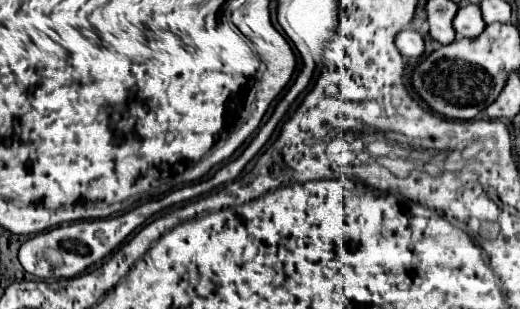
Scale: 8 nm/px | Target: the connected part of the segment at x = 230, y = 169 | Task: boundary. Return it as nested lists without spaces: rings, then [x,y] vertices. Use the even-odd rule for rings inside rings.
[[[302,42],[300,46],[296,46],[296,48],[298,48],[298,52],[300,52],[300,56],[302,56],[302,62],[304,62],[304,66],[302,66],[296,82],[294,82],[294,84],[290,86],[290,90],[284,94],[284,98],[280,100],[280,104],[276,104],[274,114],[270,116],[270,120],[258,130],[258,134],[254,136],[254,140],[248,144],[248,148],[246,148],[236,160],[224,164],[212,178],[188,184],[184,186],[182,190],[170,192],[168,196],[164,196],[164,198],[160,198],[160,200],[150,200],[150,202],[146,202],[146,204],[142,204],[142,206],[138,206],[138,208],[134,208],[134,210],[130,210],[130,212],[124,212],[122,216],[114,216],[114,218],[106,218],[106,220],[90,220],[90,222],[84,220],[84,222],[74,222],[74,224],[62,224],[62,226],[58,226],[58,228],[52,228],[52,230],[48,230],[48,232],[42,232],[42,234],[32,236],[30,240],[26,240],[26,242],[20,246],[20,264],[24,266],[24,270],[26,270],[28,274],[38,276],[38,278],[44,278],[44,280],[46,280],[46,278],[74,278],[74,276],[82,274],[84,270],[88,270],[92,264],[96,264],[96,262],[104,260],[108,254],[112,254],[136,228],[140,228],[140,226],[142,226],[146,220],[150,220],[154,214],[158,214],[158,212],[162,212],[162,210],[166,210],[166,208],[170,208],[170,206],[176,206],[176,204],[182,204],[182,202],[190,202],[190,200],[198,198],[200,194],[204,196],[204,194],[216,190],[218,186],[232,182],[232,180],[244,170],[244,166],[260,152],[260,148],[266,144],[266,140],[272,136],[276,124],[282,120],[282,116],[286,114],[286,110],[288,110],[288,106],[294,102],[294,98],[310,84],[310,78],[312,78],[312,74],[314,74],[314,66],[316,66],[314,56],[310,54],[310,50],[308,50],[308,46],[306,46],[304,42]]]

